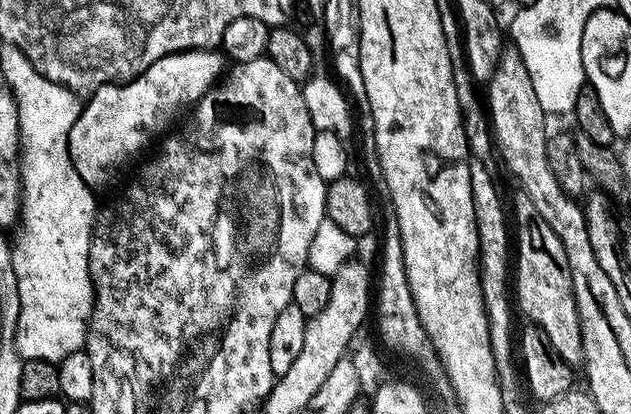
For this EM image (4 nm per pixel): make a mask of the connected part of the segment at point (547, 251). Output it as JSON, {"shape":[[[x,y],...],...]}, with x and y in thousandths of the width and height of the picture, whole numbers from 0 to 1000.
{"shape":[[[829,466],[819,469],[818,548],[815,539],[815,732],[838,783],[857,790],[865,814],[872,814],[878,843],[884,843],[895,872],[924,879],[919,758],[913,744],[910,679],[903,679],[897,601],[891,601],[884,563],[878,563],[853,517],[853,505],[846,505],[846,486]]]}

